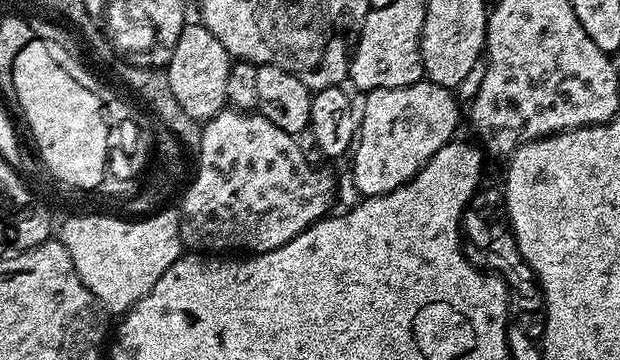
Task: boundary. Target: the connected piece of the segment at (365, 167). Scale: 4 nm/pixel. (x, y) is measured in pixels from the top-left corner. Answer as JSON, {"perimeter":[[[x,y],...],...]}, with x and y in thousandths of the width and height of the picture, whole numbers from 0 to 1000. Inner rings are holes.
{"perimeter":[[[679,225],[668,236],[655,236],[653,242],[637,242],[635,247],[603,247],[592,256],[585,267],[587,308],[584,297],[584,317],[577,331],[577,383],[571,400],[571,417],[566,422],[565,444],[568,442],[568,508],[582,533],[582,544],[592,547],[595,542],[621,542],[635,525],[642,525],[650,508],[660,508],[668,489],[676,481],[681,467],[689,458],[700,436],[700,425],[706,425],[706,414],[713,414],[721,397],[731,394],[735,364],[735,350],[742,342],[742,286],[734,275],[731,244],[715,242],[705,231],[694,231]]]}

